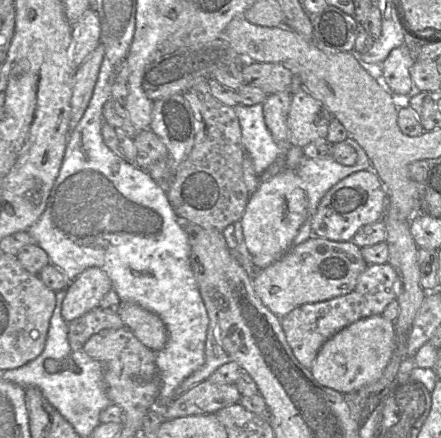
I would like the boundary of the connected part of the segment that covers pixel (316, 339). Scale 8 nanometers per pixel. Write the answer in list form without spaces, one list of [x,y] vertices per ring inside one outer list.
[[[370,264],[360,274],[355,288],[348,294],[315,303],[307,303],[294,308],[280,318],[282,330],[293,355],[304,367],[310,370],[321,346],[334,334],[361,319],[374,315],[382,315],[390,302],[396,299],[396,273],[388,264]]]

